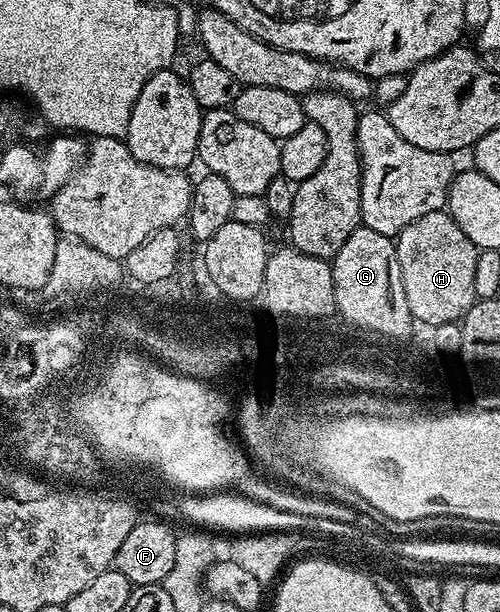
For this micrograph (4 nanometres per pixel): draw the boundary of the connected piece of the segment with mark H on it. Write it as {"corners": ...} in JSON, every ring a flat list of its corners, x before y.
{"corners":[[436,209,423,215,423,219,415,219,415,223,397,234,395,240,399,271,403,275,403,292,407,294,407,307,414,322,421,324,422,321,428,327,446,325,448,321,460,322,473,302,478,300,475,295,475,259,479,250,471,243,471,239,467,239,467,235,463,235,459,223,455,223,448,211]]}

